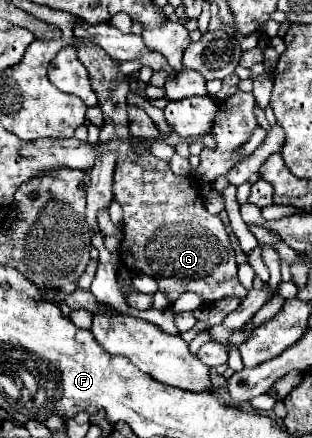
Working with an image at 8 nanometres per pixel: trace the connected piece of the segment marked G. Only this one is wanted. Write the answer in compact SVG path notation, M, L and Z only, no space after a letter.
M128 104L128 118L130 118L130 144L134 144L134 152L128 156L118 158L116 168L114 168L114 200L122 206L124 210L124 228L122 228L122 242L118 248L122 264L130 272L142 272L148 276L154 276L160 292L166 294L170 304L174 304L184 292L194 292L200 294L204 304L210 306L224 296L236 296L236 298L246 298L246 288L240 284L238 274L236 274L236 258L234 250L230 244L230 238L224 230L224 224L220 216L212 216L204 202L200 200L196 183L186 176L176 176L170 170L168 160L156 158L150 150L142 150L144 146L150 146L158 138L158 128L152 122L152 118L138 106Z

